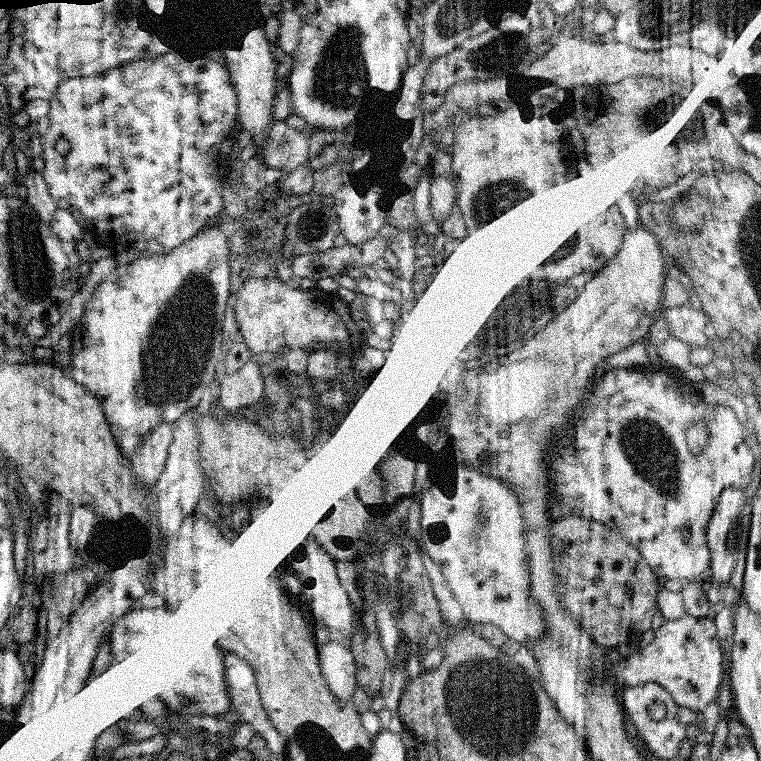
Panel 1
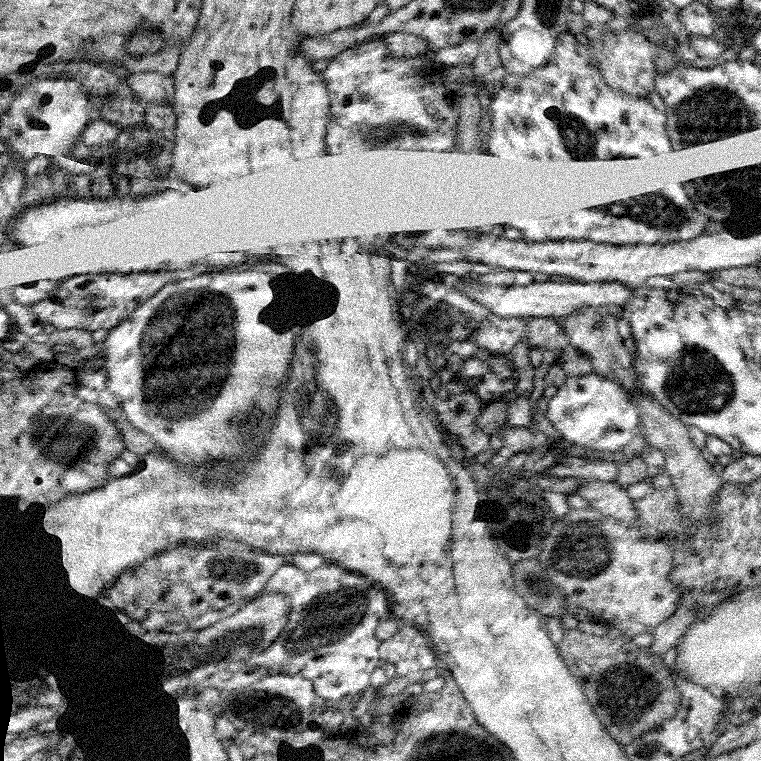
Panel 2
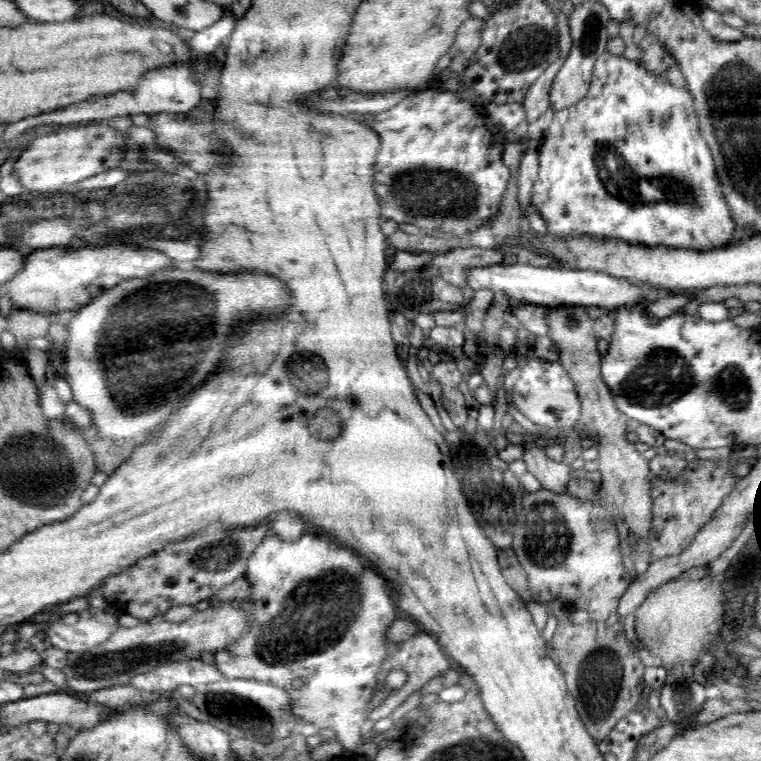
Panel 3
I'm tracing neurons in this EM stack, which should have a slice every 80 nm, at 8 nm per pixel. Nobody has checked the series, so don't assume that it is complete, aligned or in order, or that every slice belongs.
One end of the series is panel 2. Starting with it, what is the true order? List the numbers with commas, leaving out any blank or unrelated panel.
2, 3, 1

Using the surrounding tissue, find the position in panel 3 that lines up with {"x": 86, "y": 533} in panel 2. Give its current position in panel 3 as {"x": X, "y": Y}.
{"x": 65, "y": 553}

